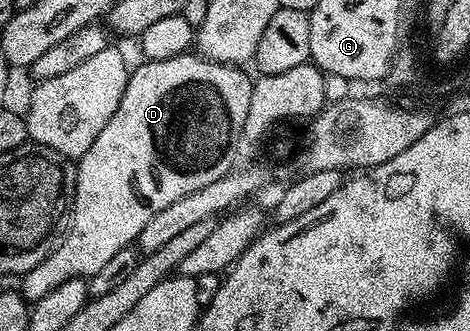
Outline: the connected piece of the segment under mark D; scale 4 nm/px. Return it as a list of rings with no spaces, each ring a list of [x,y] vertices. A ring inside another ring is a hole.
[[[199,54],[166,58],[166,62],[144,60],[137,68],[135,65],[131,69],[126,82],[126,90],[122,94],[122,102],[118,102],[118,110],[114,110],[114,118],[110,118],[110,122],[106,122],[102,134],[98,134],[98,138],[94,138],[94,146],[90,146],[90,150],[86,150],[86,154],[80,157],[75,165],[76,192],[72,198],[70,223],[67,225],[62,239],[40,264],[34,266],[29,272],[25,272],[19,281],[21,284],[18,285],[18,288],[25,300],[29,302],[41,300],[46,294],[50,294],[50,290],[54,290],[54,286],[62,286],[62,282],[90,278],[94,274],[98,274],[98,270],[102,270],[102,266],[106,266],[106,262],[110,262],[110,258],[114,258],[114,254],[118,254],[118,250],[135,245],[139,241],[146,222],[150,222],[150,218],[154,218],[154,214],[158,214],[158,210],[166,210],[166,206],[170,206],[170,202],[178,202],[178,198],[186,198],[186,194],[190,194],[194,190],[202,190],[206,186],[210,186],[210,182],[218,182],[218,178],[222,178],[237,167],[236,155],[240,152],[240,140],[242,141],[244,136],[246,114],[250,114],[250,94],[254,83],[253,77],[248,77],[244,71],[243,67],[234,64],[216,64]]]

